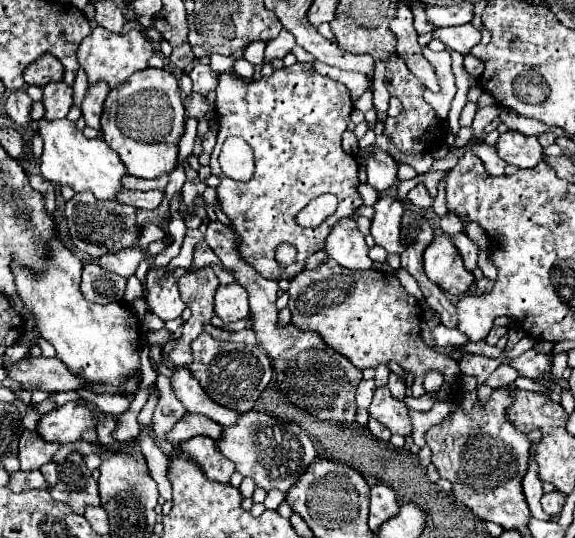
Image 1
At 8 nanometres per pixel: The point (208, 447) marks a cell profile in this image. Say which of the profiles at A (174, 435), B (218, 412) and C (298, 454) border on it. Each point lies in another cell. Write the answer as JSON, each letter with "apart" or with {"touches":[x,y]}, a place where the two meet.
{"A":{"touches":[195,436]},"B":"apart","C":{"touches":[223,455]}}

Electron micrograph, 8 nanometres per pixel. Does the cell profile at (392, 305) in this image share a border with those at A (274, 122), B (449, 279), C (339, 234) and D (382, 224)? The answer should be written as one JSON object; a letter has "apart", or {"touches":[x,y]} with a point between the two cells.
{"A":{"touches":[297,274]},"B":"apart","C":{"touches":[347,268]},"D":"apart"}

